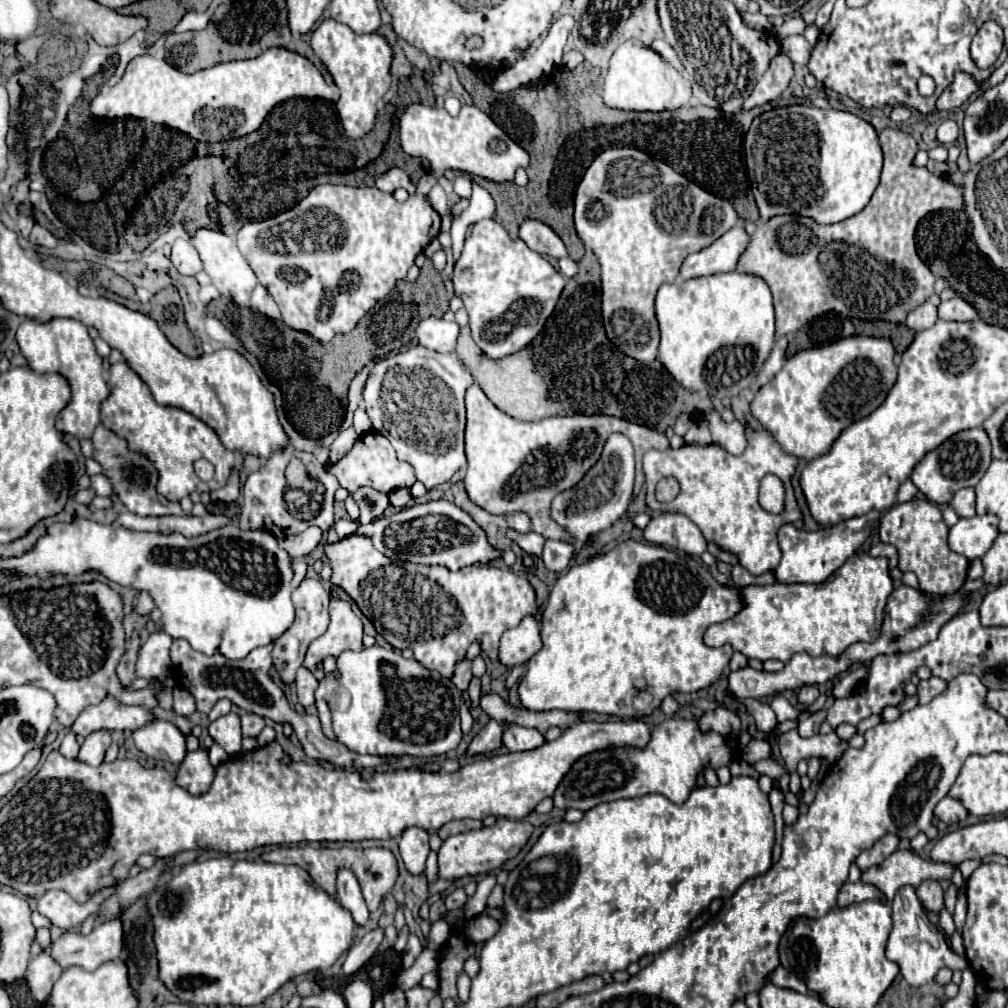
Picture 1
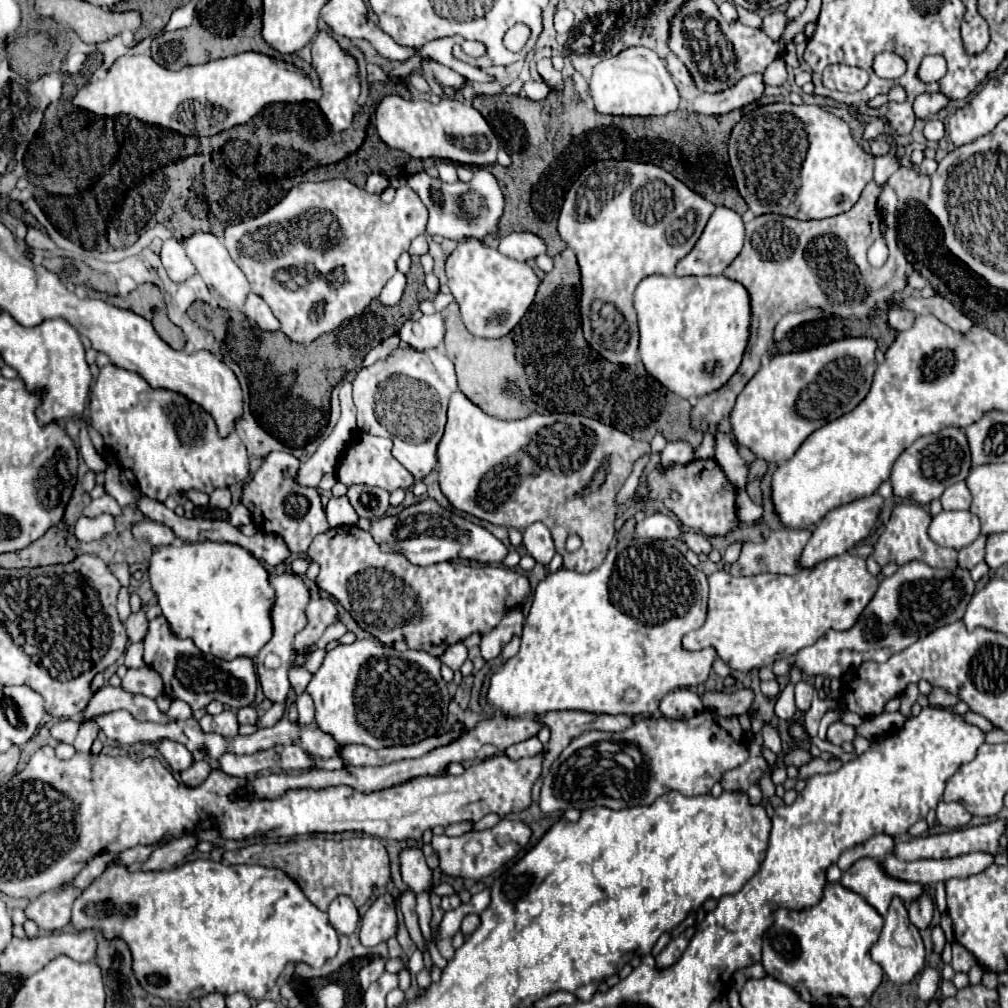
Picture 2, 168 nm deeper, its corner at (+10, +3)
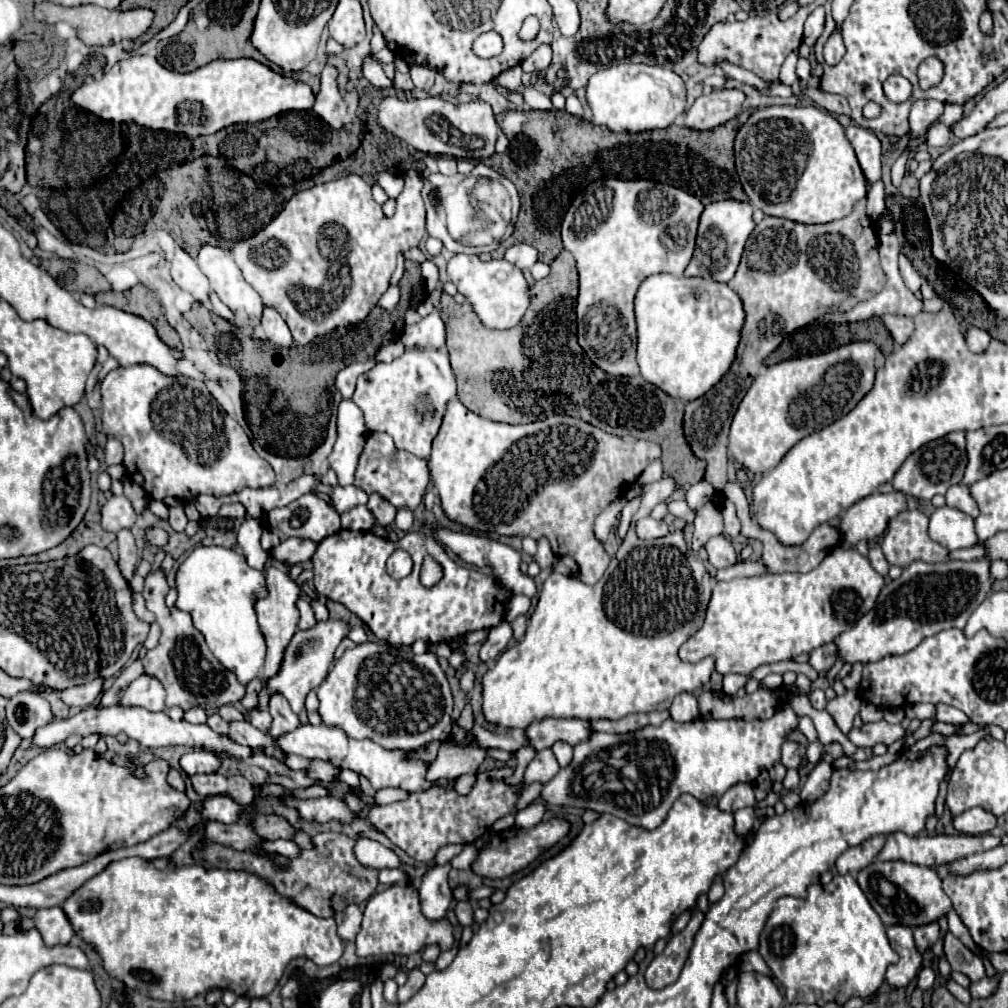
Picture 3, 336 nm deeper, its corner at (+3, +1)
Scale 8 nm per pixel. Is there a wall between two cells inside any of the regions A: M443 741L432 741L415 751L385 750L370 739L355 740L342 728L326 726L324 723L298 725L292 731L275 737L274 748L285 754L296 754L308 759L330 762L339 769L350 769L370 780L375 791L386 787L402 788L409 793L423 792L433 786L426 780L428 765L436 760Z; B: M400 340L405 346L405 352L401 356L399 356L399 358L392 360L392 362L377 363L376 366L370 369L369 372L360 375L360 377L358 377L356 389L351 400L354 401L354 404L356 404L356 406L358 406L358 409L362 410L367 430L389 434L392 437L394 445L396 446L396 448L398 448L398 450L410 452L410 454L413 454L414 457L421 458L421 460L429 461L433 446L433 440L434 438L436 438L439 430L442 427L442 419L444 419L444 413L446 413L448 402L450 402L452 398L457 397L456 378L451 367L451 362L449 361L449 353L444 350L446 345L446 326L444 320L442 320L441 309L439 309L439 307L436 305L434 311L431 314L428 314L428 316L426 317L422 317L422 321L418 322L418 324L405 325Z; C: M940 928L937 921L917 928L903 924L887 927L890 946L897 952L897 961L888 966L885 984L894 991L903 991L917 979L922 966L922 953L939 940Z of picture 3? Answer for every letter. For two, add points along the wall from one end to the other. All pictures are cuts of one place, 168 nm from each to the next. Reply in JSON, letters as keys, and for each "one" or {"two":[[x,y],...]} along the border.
{"A":{"two":[[406,752],[404,756],[407,759],[418,760],[427,765]]},"B":{"two":[[405,349],[421,347],[440,348],[443,350]]},"C":{"two":[[913,928],[913,939],[916,946],[922,952]]}}

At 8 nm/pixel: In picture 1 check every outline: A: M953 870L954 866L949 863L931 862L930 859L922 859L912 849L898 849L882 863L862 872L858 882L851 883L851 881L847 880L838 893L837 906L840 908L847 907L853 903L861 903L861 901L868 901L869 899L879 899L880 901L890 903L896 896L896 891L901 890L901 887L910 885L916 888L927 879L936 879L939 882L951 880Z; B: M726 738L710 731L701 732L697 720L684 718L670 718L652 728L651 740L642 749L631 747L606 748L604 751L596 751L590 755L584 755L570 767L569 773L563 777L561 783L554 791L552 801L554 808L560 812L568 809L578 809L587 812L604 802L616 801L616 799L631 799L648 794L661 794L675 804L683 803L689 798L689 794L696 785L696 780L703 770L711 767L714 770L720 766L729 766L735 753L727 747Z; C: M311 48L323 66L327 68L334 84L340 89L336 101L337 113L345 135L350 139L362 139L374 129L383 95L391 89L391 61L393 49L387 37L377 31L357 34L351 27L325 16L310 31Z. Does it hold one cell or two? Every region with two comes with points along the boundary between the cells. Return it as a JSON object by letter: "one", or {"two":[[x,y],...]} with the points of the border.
{"A":{"two":[[859,880],[872,884],[886,901]]},"B":"one","C":"one"}

